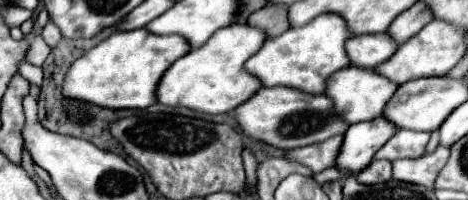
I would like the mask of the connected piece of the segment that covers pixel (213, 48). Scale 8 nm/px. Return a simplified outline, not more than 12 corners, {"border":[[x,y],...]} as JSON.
{"border":[[229,25],[179,57],[157,101],[235,111],[261,83],[243,63],[265,43]]}

